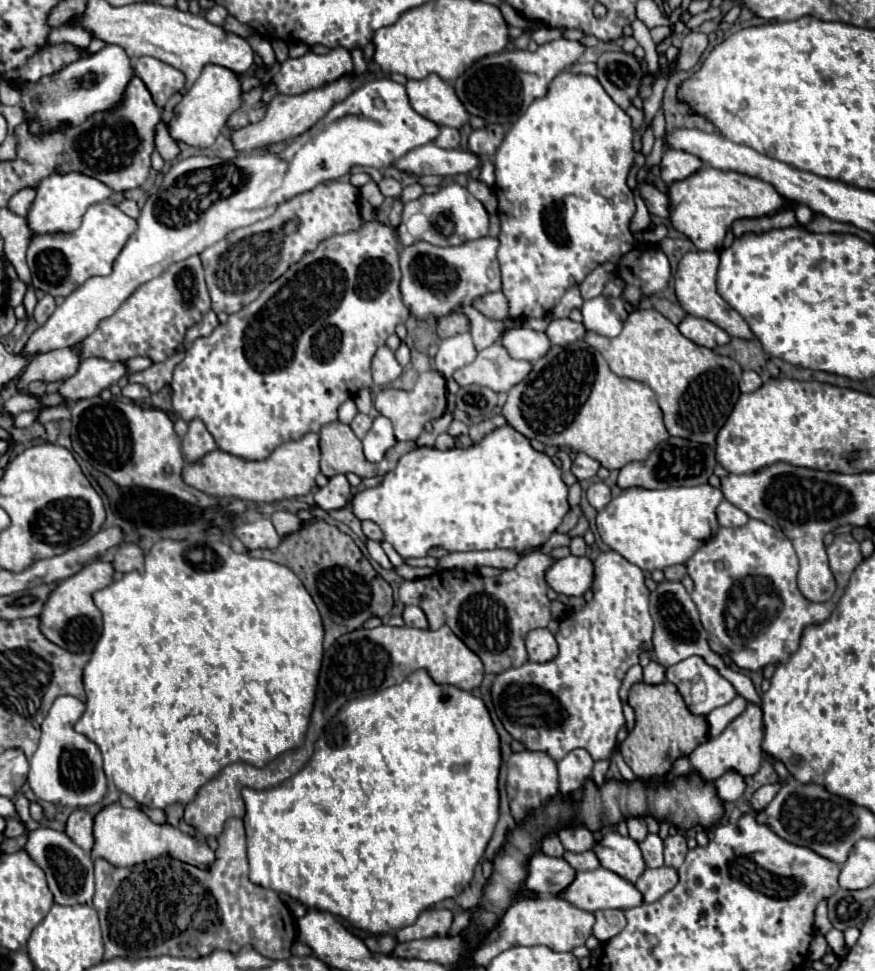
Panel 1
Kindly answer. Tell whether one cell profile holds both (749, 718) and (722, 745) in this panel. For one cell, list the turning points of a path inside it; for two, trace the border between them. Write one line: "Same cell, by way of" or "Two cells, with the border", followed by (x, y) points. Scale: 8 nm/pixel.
Same cell, by way of (736, 748)

